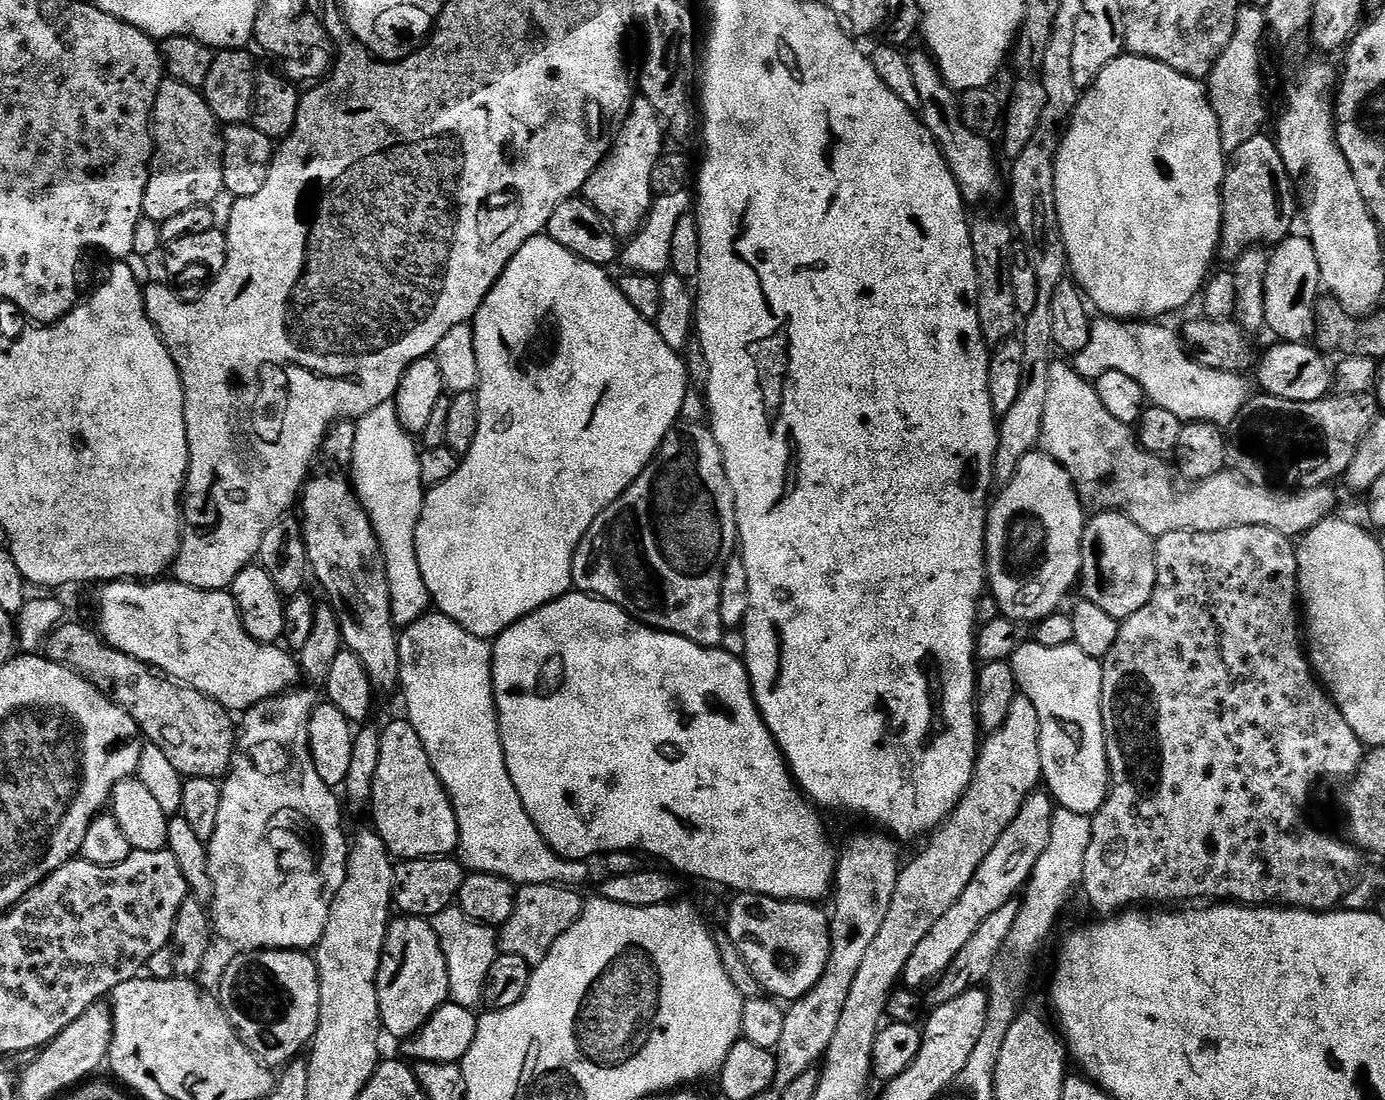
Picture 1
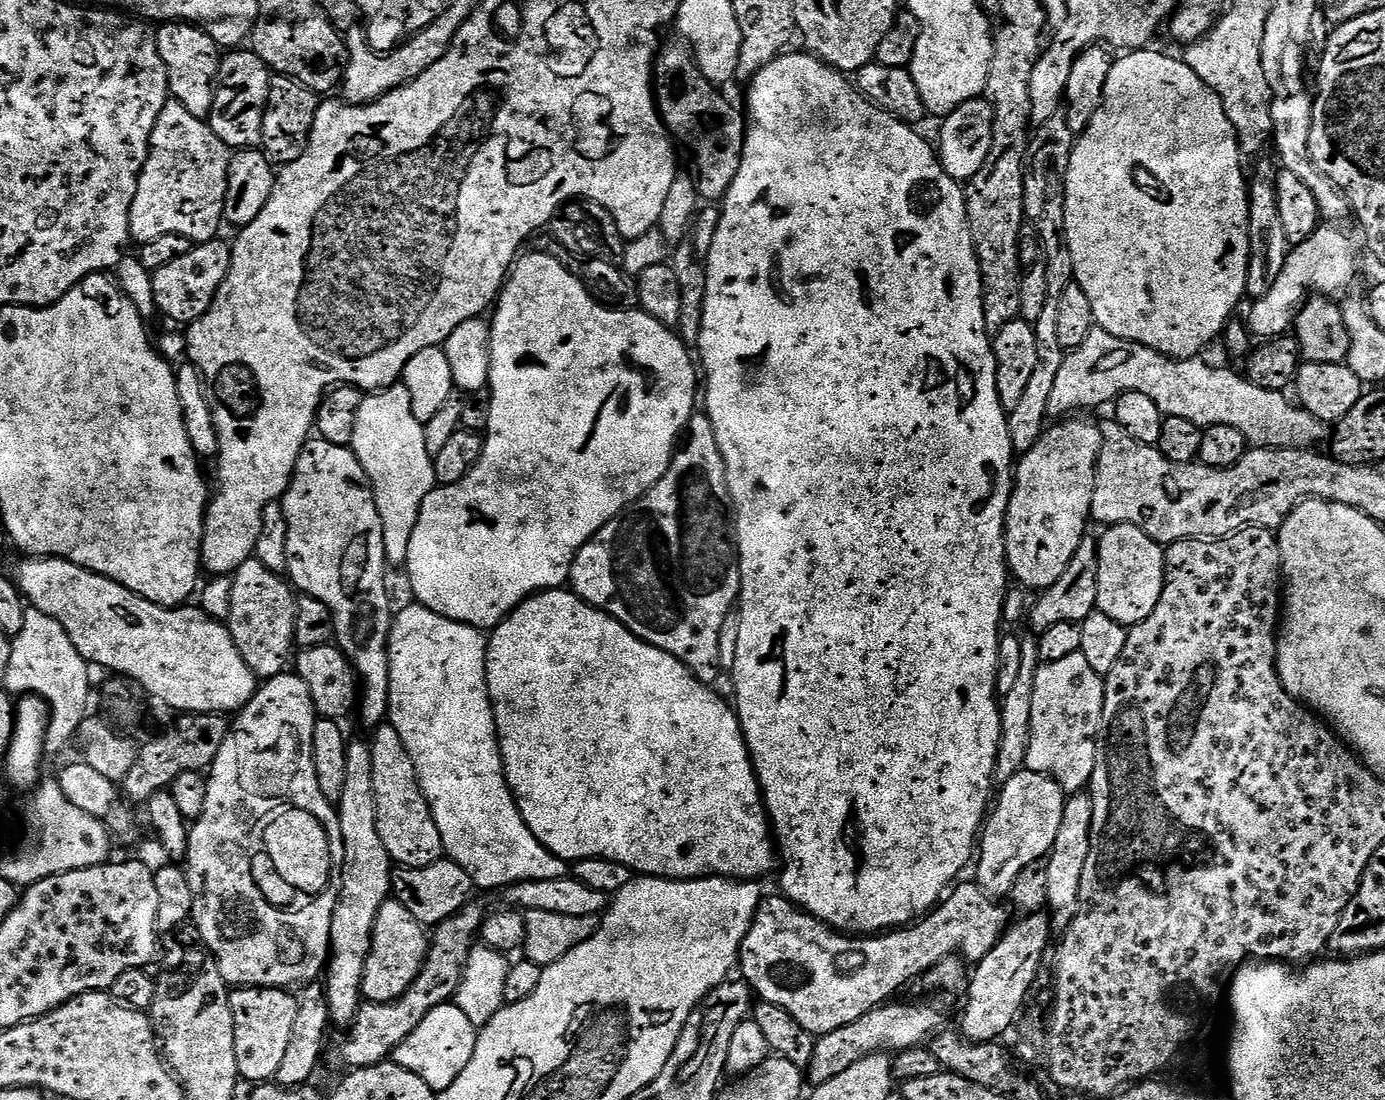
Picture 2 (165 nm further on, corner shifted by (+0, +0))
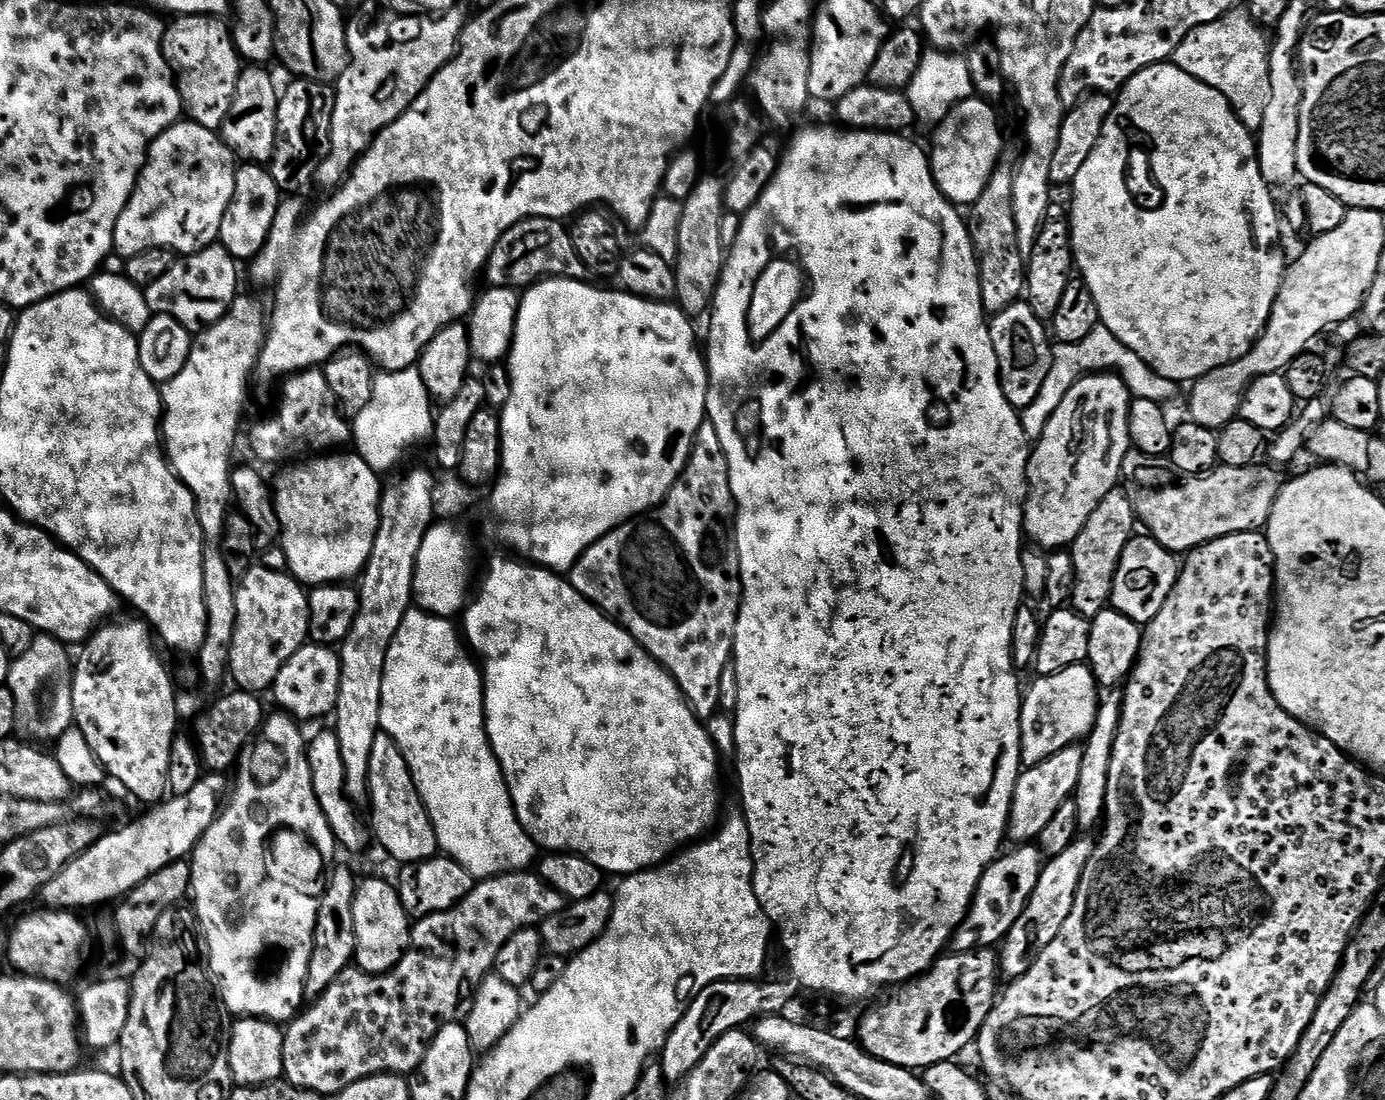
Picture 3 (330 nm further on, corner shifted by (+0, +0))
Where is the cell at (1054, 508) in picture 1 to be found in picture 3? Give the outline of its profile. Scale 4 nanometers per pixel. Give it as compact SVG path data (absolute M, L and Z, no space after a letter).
M1108 370L1085 374L1068 388L1054 414L1050 414L1043 428L1039 429L1030 448L1028 499L1024 501L1024 530L1029 541L1044 550L1060 550L1071 545L1106 494L1121 483L1125 471L1124 459L1130 453L1128 418L1125 412L1133 399L1124 379Z

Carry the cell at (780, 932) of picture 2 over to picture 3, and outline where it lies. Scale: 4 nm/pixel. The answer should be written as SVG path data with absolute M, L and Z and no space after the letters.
M1032 842L1021 843L1013 852L1005 851L998 855L995 862L984 871L976 888L976 895L972 897L972 907L968 909L968 915L958 929L959 939L968 943L965 945L999 945L1014 926L1014 922L1018 922L1022 910L1026 910L1030 894L1034 894L1034 886L1038 886L1038 878L1046 863L1046 856L1036 846Z

